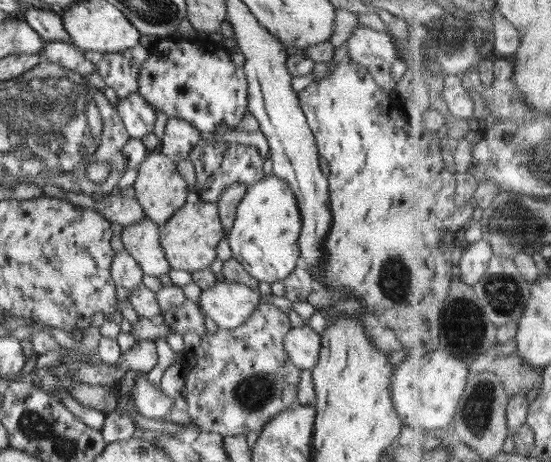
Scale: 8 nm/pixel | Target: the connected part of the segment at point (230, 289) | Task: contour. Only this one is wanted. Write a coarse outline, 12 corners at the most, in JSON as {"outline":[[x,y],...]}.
{"outline":[[217,281],[198,305],[221,329],[245,323],[259,290]]}

